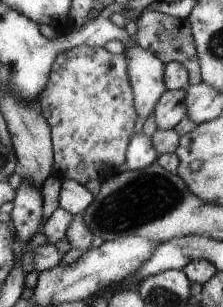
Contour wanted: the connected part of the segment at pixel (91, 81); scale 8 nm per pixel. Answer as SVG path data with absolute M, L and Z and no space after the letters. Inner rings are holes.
M77 45L55 55L48 81L40 95L36 96L37 110L50 128L52 175L57 176L61 172L61 160L65 168L73 168L73 172L61 172L61 179L73 179L82 185L93 179L103 181L109 174L120 170L137 118L127 65L123 53L110 53L103 47Z

